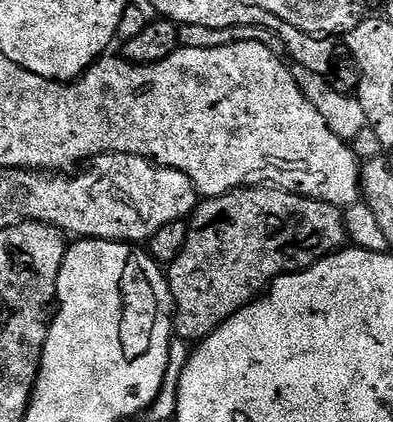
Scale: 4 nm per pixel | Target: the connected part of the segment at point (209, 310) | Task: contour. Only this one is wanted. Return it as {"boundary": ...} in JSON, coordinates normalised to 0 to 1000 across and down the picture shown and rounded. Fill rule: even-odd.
{"boundary":[[[631,438],[501,479],[478,528],[473,581],[422,633],[443,720],[445,801],[514,808],[710,652],[776,642],[807,614],[868,592],[878,576],[868,493],[746,462],[730,448]]]}

